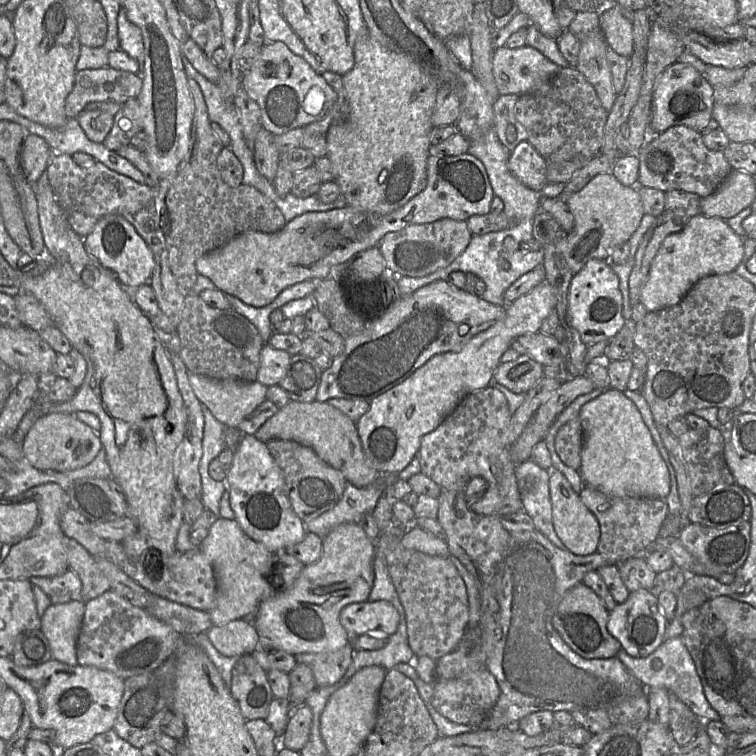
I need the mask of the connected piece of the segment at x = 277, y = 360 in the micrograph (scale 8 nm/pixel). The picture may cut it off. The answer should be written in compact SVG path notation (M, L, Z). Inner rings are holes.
M265 343L260 351L260 365L256 381L269 387L279 385L286 375L291 355Z

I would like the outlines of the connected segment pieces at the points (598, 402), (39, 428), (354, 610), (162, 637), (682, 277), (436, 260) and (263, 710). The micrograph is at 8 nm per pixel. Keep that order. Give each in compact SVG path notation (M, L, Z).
M607 389L595 399L584 404L579 412L583 430L581 465L578 470L585 486L592 487L606 495L615 497L644 497L665 499L670 493L670 473L650 430L642 416L624 392Z
M54 412L40 417L21 440L25 459L39 470L70 471L88 465L103 448L98 433L74 414Z
M385 600L351 603L343 607L340 612L340 623L352 637L362 634L380 634L386 636L387 640L388 636L397 630L399 620L397 610Z
M108 590L85 602L76 643L77 662L81 666L95 666L126 679L156 670L181 644L182 637L146 610Z
M695 215L680 232L668 235L662 242L641 287L639 301L648 312L672 307L703 277L735 271L743 257L744 238L726 220Z
M443 218L389 232L377 247L385 259L389 275L423 277L451 264L466 249L471 238L466 221Z
M251 654L240 656L231 672L231 695L246 720L265 719L274 698L267 671Z

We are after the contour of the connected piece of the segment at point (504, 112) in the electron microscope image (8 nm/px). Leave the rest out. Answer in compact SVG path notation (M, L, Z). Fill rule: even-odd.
M502 94L493 100L494 130L511 151L528 137L526 128L514 117L514 107L519 96Z

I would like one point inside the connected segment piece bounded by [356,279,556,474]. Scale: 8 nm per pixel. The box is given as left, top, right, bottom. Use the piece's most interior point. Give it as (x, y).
(391, 431)

